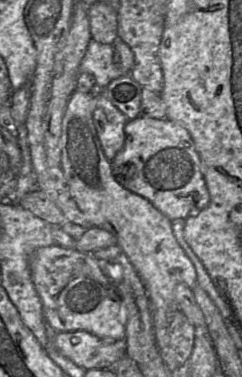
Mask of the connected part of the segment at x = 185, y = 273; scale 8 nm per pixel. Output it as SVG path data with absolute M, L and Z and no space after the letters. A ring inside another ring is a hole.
M75 90L66 105L60 138L61 169L71 194L89 226L114 234L144 282L153 306L177 309L174 290L177 284L197 285L195 267L172 230L171 220L149 200L124 188L113 176L111 161L101 147L93 121L95 92Z

